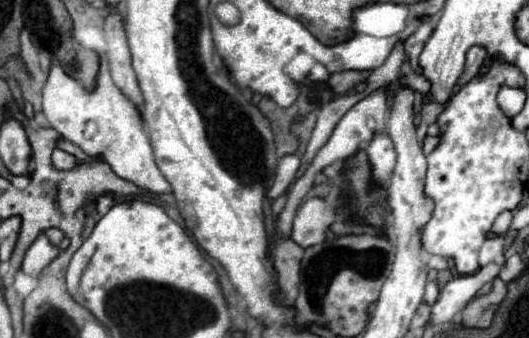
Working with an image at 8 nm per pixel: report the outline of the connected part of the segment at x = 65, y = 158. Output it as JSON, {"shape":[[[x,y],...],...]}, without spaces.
{"shape":[[[54,149],[54,153],[52,153],[52,163],[54,163],[54,167],[60,169],[60,171],[68,171],[68,169],[72,169],[72,167],[78,165],[76,157],[70,155],[70,153],[66,153],[66,151],[62,151],[62,149]]]}

